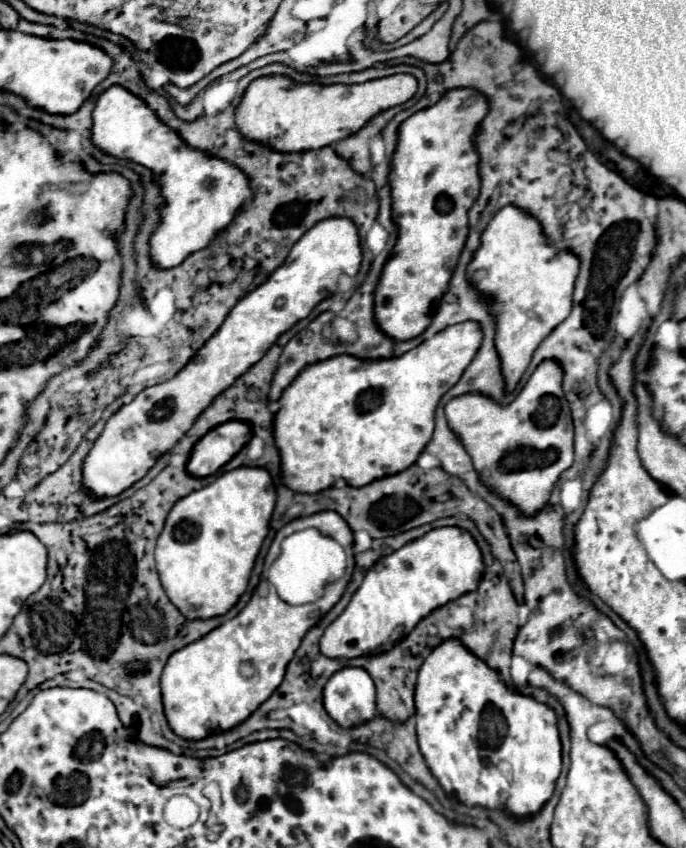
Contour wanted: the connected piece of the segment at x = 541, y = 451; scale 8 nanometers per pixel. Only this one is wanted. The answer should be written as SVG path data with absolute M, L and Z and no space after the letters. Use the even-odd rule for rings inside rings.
M545 360L543 364L539 364L539 368L535 368L517 398L507 406L499 406L493 400L487 400L487 396L479 394L457 396L445 406L447 424L471 456L479 480L525 516L537 514L547 504L561 472L565 472L573 464L573 420L567 408L567 400L563 400L561 380L563 372L559 372L559 364L555 364L555 360Z

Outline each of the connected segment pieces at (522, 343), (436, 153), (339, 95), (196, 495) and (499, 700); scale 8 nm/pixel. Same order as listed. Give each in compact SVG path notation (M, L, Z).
M501 208L481 234L481 244L467 266L467 276L477 276L475 288L479 298L497 320L495 348L501 360L501 376L507 394L515 390L535 348L569 316L577 274L579 260L575 260L571 252L551 248L543 240L539 224L521 208Z
M459 88L449 90L437 104L415 112L397 128L397 146L387 182L391 188L393 222L399 232L375 288L375 322L379 330L393 340L401 342L419 336L431 322L435 300L447 292L447 280L451 280L451 272L455 270L457 258L467 240L467 212L475 202L475 196L479 196L479 172L475 172L479 156L475 156L471 132L475 132L487 110L489 104L483 94L469 88Z
M393 74L363 84L297 84L285 76L263 76L253 80L235 110L235 124L247 140L261 142L275 152L319 150L355 134L379 112L407 102L417 90L411 74Z
M235 468L215 482L181 498L169 512L157 540L155 566L171 604L187 620L223 616L247 590L263 538L275 508L275 488L263 468Z
M447 640L425 660L415 688L415 708L421 754L445 794L459 798L469 808L483 806L517 820L537 814L549 802L561 774L561 740L555 712L529 696L511 692L499 674L471 656L461 642Z

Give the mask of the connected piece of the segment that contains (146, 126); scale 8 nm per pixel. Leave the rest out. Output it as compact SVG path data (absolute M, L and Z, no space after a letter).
M111 86L97 96L91 142L109 156L149 168L159 184L165 202L159 206L159 224L149 238L149 258L157 270L175 268L189 254L211 244L215 232L231 224L235 208L251 198L247 180L243 180L239 168L231 168L231 164L223 164L223 160L215 160L215 156L203 156L203 152L187 148L187 144L183 144L183 140L179 140L179 136L175 136L141 98L123 86Z

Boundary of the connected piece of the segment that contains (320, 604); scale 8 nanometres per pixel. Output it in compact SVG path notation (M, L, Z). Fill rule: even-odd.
M331 510L317 512L311 516L303 516L299 520L291 520L291 524L285 524L277 532L265 556L265 564L263 564L265 570L261 582L255 588L247 606L233 620L227 620L219 628L215 628L213 632L203 636L203 640L197 640L195 644L189 644L179 652L173 652L171 660L167 660L161 674L161 698L163 698L163 708L169 728L185 740L201 740L211 734L227 732L239 726L241 722L245 722L277 690L277 686L283 680L285 668L293 658L295 650L299 648L307 630L313 628L339 602L347 582L351 580L353 566L355 566L353 532L351 528L347 528L347 522L337 512ZM305 528L317 528L323 536L329 536L337 544L341 544L347 554L347 568L339 580L325 586L325 594L317 602L291 606L283 602L277 596L275 588L267 582L267 568L279 556L281 540Z

